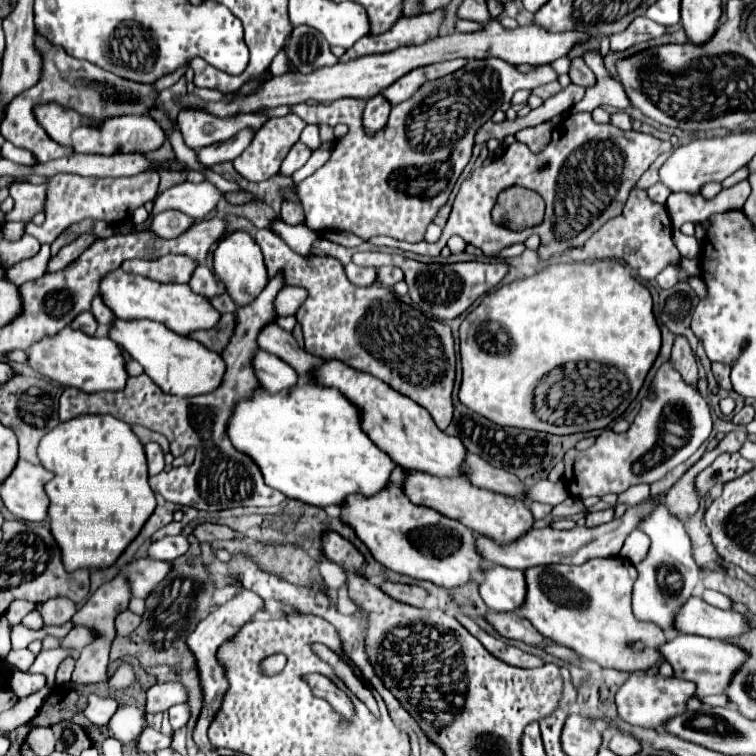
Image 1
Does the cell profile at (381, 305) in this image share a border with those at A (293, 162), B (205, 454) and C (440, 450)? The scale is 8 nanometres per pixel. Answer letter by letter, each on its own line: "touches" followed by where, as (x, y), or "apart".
A: apart
B: touches (283, 274)
C: touches (392, 387)

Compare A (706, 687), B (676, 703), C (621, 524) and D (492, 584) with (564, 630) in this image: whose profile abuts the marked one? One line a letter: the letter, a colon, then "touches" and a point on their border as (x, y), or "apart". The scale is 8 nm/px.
A: touches (660, 650)
B: touches (639, 671)
C: touches (571, 564)
D: touches (526, 592)

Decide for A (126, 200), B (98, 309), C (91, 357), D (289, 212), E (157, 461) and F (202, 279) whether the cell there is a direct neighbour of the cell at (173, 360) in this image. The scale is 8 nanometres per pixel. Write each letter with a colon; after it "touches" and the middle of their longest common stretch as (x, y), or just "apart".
A: apart
B: touches (110, 326)
C: touches (115, 341)
D: apart
E: apart
F: apart

